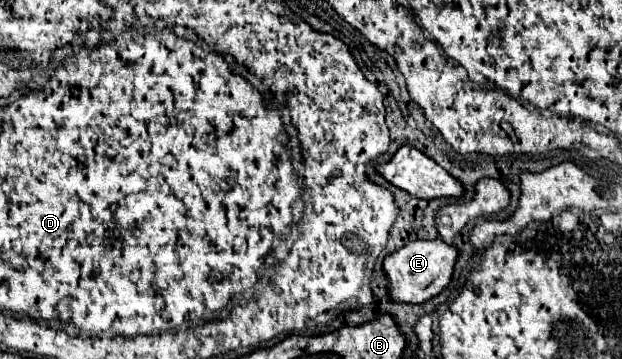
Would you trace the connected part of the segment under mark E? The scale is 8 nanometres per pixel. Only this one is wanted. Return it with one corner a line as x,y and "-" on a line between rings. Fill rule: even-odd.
440,238
414,240
414,242
408,242
394,252
390,252
382,264
382,272
388,280
386,290
388,290
390,300
408,302
408,304
422,304
422,302
434,298
450,282
456,258
458,258
456,248
446,244
446,242
440,242

